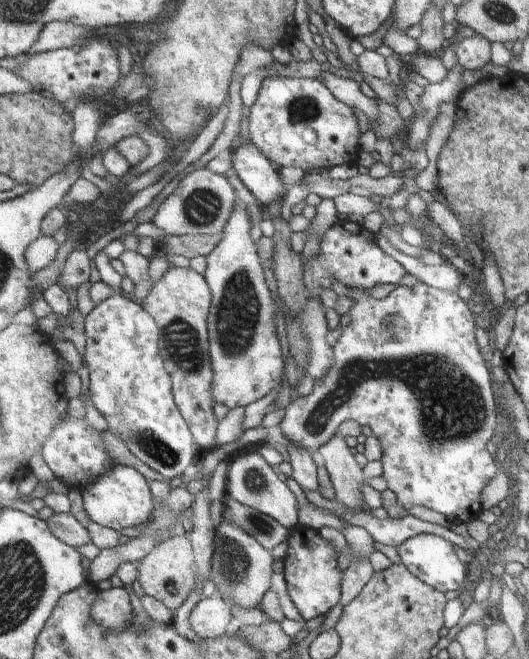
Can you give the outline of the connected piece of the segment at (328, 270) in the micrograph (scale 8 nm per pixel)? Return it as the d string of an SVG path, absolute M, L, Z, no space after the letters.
M341 221L336 224L326 238L321 242L321 253L312 259L305 259L305 278L310 297L321 300L322 292L331 289L334 282L346 285L348 288L370 289L379 284L402 285L402 280L410 274L398 260L390 258L376 242L376 236L364 228L362 224Z

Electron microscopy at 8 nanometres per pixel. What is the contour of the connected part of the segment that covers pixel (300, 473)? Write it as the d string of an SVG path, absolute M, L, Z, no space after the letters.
M286 442L286 447L291 456L291 464L294 469L293 478L304 490L320 492L320 478L318 478L318 464L314 460L312 452Z

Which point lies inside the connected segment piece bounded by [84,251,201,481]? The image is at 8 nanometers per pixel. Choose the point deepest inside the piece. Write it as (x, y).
(131, 387)

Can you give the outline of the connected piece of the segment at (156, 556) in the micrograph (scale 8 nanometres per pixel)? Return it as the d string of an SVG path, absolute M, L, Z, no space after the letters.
M188 534L163 542L139 565L141 570L139 582L146 593L164 602L172 612L177 613L191 599L198 580L198 562L194 544Z

